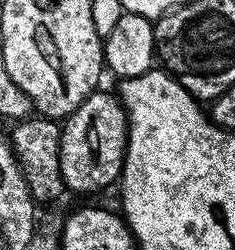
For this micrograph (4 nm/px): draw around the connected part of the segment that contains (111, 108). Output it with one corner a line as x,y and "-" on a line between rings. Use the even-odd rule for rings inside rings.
94,90
61,124
60,173
70,193
75,191
78,195
94,195
113,183
115,186
122,177
130,126
121,98
102,90

